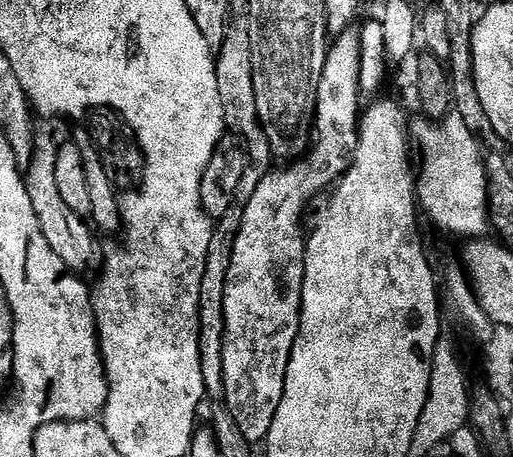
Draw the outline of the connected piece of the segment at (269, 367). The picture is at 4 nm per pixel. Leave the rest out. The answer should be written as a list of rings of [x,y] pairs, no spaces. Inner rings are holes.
[[[348,29],[336,36],[325,52],[317,90],[317,110],[313,117],[312,143],[307,154],[282,166],[285,167],[282,171],[262,174],[257,180],[255,193],[243,203],[223,301],[223,396],[224,406],[239,425],[246,441],[264,440],[268,436],[283,397],[285,370],[301,324],[307,242],[306,236],[301,236],[301,214],[309,198],[325,186],[328,188],[347,166],[359,123],[357,95],[360,77],[361,36],[356,30]],[[280,219],[281,227],[277,224]]]

